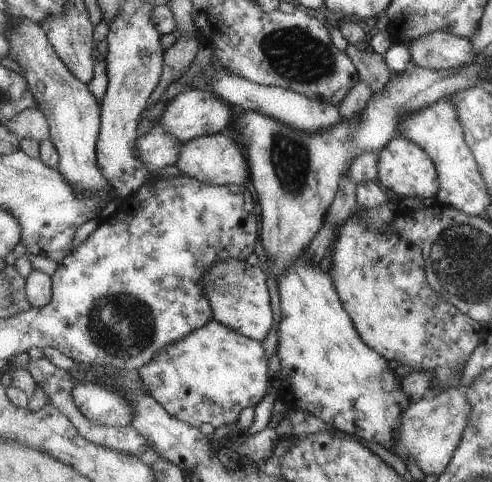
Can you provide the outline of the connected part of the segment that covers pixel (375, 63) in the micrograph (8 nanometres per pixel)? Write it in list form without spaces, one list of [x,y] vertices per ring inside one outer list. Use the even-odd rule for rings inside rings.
[[[348,43],[348,47],[346,48],[347,53],[350,55],[350,58],[354,61],[354,64],[357,66],[359,76],[361,77],[361,80],[364,82],[367,82],[368,85],[371,86],[372,92],[373,93],[379,93],[382,92],[383,90],[386,90],[387,85],[389,82],[397,76],[397,74],[402,74],[402,73],[397,73],[386,64],[386,57],[382,53],[376,52],[370,48],[367,47],[365,51],[358,50],[358,46],[352,43]]]

